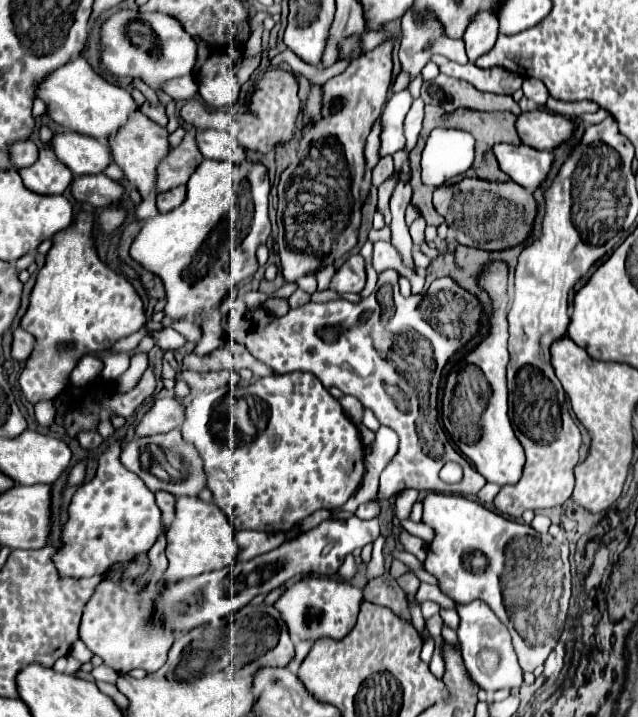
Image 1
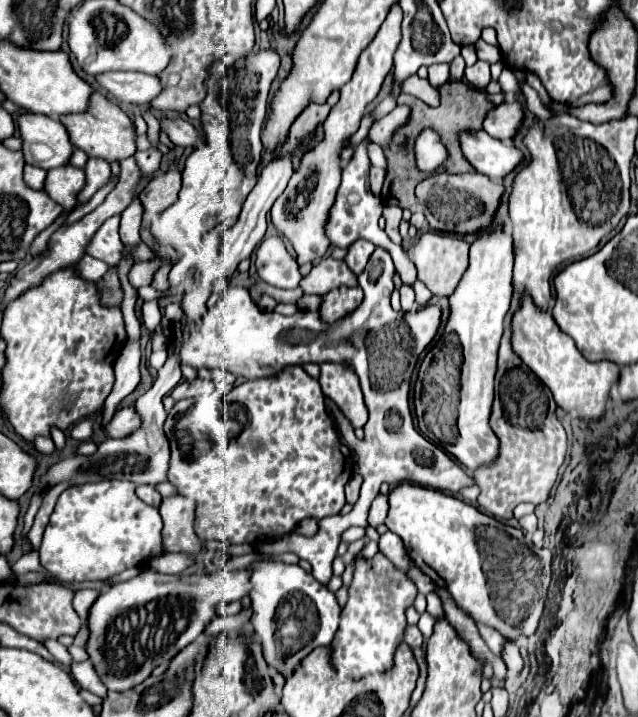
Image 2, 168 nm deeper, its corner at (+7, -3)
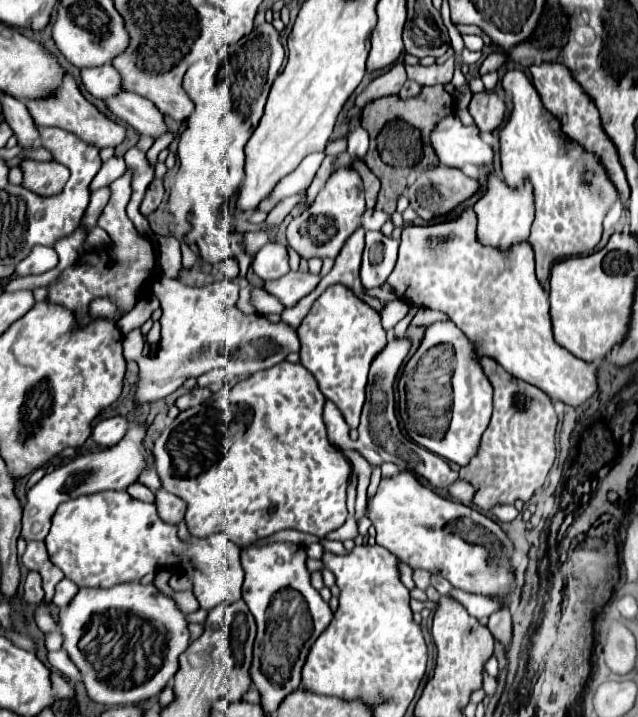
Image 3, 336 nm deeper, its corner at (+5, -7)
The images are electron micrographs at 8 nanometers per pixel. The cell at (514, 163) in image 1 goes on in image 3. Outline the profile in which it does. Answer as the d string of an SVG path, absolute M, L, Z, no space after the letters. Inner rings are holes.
M456 114L442 118L432 130L432 146L442 164L464 168L466 164L488 166L494 162L492 146L482 142L478 128L464 126Z

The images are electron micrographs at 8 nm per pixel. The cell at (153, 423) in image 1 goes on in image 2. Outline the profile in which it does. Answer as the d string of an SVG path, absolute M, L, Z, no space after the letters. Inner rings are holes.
M120 408L116 410L114 418L106 424L104 430L110 438L126 438L128 434L132 434L132 430L136 430L136 426L140 426L140 420L136 418L136 410Z

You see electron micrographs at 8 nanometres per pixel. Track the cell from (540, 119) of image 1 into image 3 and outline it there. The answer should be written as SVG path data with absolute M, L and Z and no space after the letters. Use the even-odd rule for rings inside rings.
M480 92L470 102L470 114L480 132L496 132L506 122L506 104L494 92Z

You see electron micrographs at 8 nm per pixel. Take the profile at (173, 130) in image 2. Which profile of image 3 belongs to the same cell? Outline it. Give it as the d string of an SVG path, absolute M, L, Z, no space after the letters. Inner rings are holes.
M122 92L114 98L108 98L106 106L110 108L112 114L122 118L128 126L136 128L140 134L152 136L154 140L170 132L166 120L152 106L152 102L146 98L140 98L134 92Z

